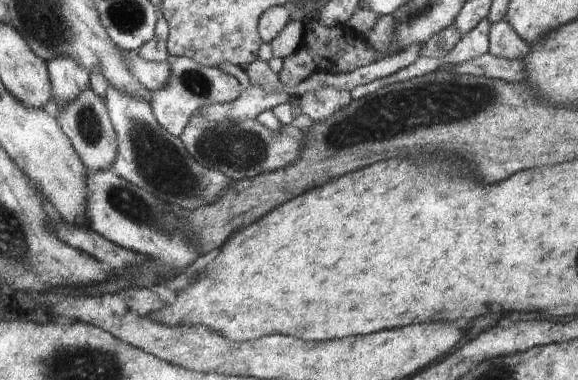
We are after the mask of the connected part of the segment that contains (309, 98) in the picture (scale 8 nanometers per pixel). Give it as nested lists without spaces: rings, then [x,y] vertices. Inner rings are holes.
[[[318,86],[316,90],[299,96],[296,102],[303,114],[312,118],[314,122],[320,122],[330,118],[334,112],[340,112],[342,108],[346,108],[352,102],[352,97],[350,92],[334,90],[334,86]]]

